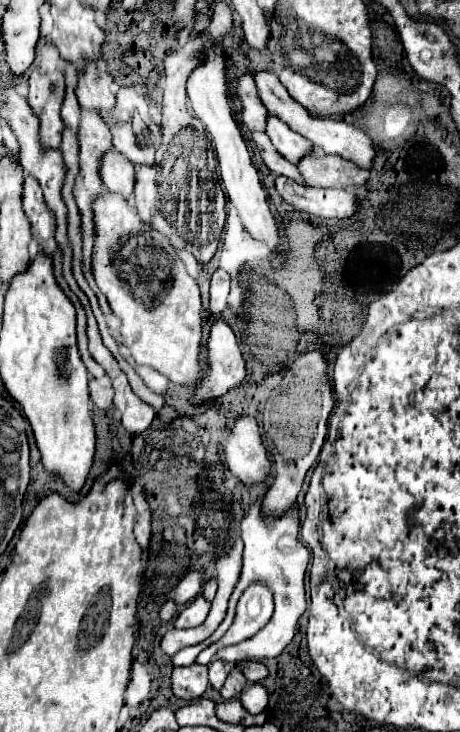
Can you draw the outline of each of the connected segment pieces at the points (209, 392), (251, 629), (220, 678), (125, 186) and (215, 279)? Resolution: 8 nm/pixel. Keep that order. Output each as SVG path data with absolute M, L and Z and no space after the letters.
M222 316L216 318L208 338L208 364L210 372L198 384L198 392L194 396L194 404L216 400L224 396L230 388L238 386L246 376L246 360L240 350L240 342Z
M254 584L254 586L246 588L242 598L238 600L236 616L234 616L234 622L228 628L228 632L218 642L214 642L206 650L202 650L196 658L196 662L208 664L220 648L252 638L262 626L266 626L272 612L274 612L274 602L272 602L272 594L270 594L270 590L266 590L266 586Z
M212 662L210 666L208 666L208 670L210 670L210 684L216 688L216 690L220 690L222 686L224 686L224 680L226 680L226 668L224 668L224 662Z
M110 150L102 158L102 180L110 192L122 194L126 200L132 200L134 186L136 186L136 170L122 154Z
M216 270L210 282L210 314L218 314L228 306L228 294L232 286L232 276L224 270Z

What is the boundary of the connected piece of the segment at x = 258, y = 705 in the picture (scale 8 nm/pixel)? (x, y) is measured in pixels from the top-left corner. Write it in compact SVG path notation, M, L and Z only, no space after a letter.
M252 684L248 690L240 694L240 702L250 710L250 714L258 714L268 706L268 690L262 684Z

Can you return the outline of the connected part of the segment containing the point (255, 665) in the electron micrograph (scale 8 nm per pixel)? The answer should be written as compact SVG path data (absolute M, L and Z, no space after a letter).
M242 662L240 670L250 682L262 682L268 676L268 668L262 662Z

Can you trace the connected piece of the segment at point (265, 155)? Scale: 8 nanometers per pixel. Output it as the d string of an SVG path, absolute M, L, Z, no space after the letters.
M252 132L252 138L260 150L260 156L264 160L264 164L276 172L276 174L284 174L288 178L296 178L296 182L302 182L302 176L298 174L298 168L294 164L290 164L286 158L282 158L282 154L278 154L278 150L272 146L270 138L264 132Z

